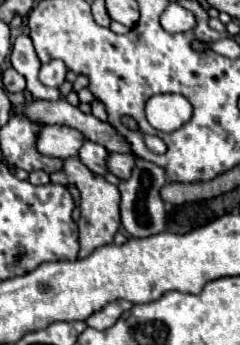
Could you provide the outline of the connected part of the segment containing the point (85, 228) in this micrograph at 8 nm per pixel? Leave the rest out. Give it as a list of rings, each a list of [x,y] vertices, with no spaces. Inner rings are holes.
[[[76,156],[66,158],[64,166],[50,176],[50,182],[70,186],[74,184],[80,192],[80,218],[78,218],[78,228],[80,228],[80,252],[78,258],[86,258],[96,250],[98,246],[112,244],[114,234],[120,228],[120,192],[114,184],[108,184],[102,176],[92,174]]]

